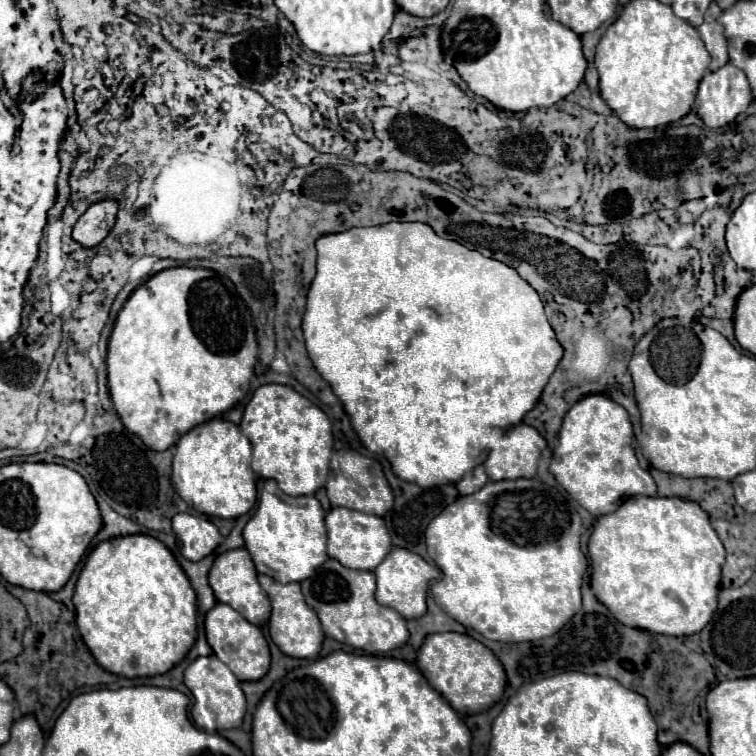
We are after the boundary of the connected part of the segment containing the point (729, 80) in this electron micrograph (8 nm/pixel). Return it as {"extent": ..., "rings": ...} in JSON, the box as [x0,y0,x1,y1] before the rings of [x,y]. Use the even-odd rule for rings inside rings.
{"extent":[695,63,753,129],"rings":[[[727,63],[713,73],[709,71],[701,79],[697,101],[695,101],[695,113],[703,119],[703,123],[707,127],[719,129],[719,127],[725,127],[727,123],[731,123],[739,113],[745,113],[751,101],[753,101],[753,95],[751,95],[751,87],[749,87],[745,73],[741,69],[737,69],[735,65]]]}

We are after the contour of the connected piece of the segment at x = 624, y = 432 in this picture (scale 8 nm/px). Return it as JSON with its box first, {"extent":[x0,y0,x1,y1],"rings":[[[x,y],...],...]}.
{"extent":[549,395,657,513],"rings":[[[587,395],[564,416],[559,445],[553,451],[549,471],[557,483],[589,513],[613,513],[623,499],[657,493],[653,477],[639,467],[633,448],[633,427],[627,411],[605,395]]]}

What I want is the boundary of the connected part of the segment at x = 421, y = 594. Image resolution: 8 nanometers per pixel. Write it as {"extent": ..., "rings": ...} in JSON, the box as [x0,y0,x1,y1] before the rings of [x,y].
{"extent":[375,549,441,619],"rings":[[[393,549],[383,563],[375,569],[377,575],[377,601],[385,607],[395,609],[397,613],[401,613],[405,619],[415,619],[415,617],[423,617],[427,611],[427,587],[429,581],[437,579],[441,575],[439,567],[429,565],[421,555],[411,553],[407,549]]]}

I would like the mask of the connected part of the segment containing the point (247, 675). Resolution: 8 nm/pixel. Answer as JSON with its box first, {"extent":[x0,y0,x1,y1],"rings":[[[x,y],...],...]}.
{"extent":[205,603,271,681],"rings":[[[217,603],[211,609],[211,613],[207,613],[205,631],[207,631],[207,641],[213,649],[213,653],[235,673],[235,677],[239,681],[257,681],[269,671],[271,653],[269,653],[269,645],[267,645],[267,639],[263,637],[261,629],[257,625],[251,625],[229,605]]]}

